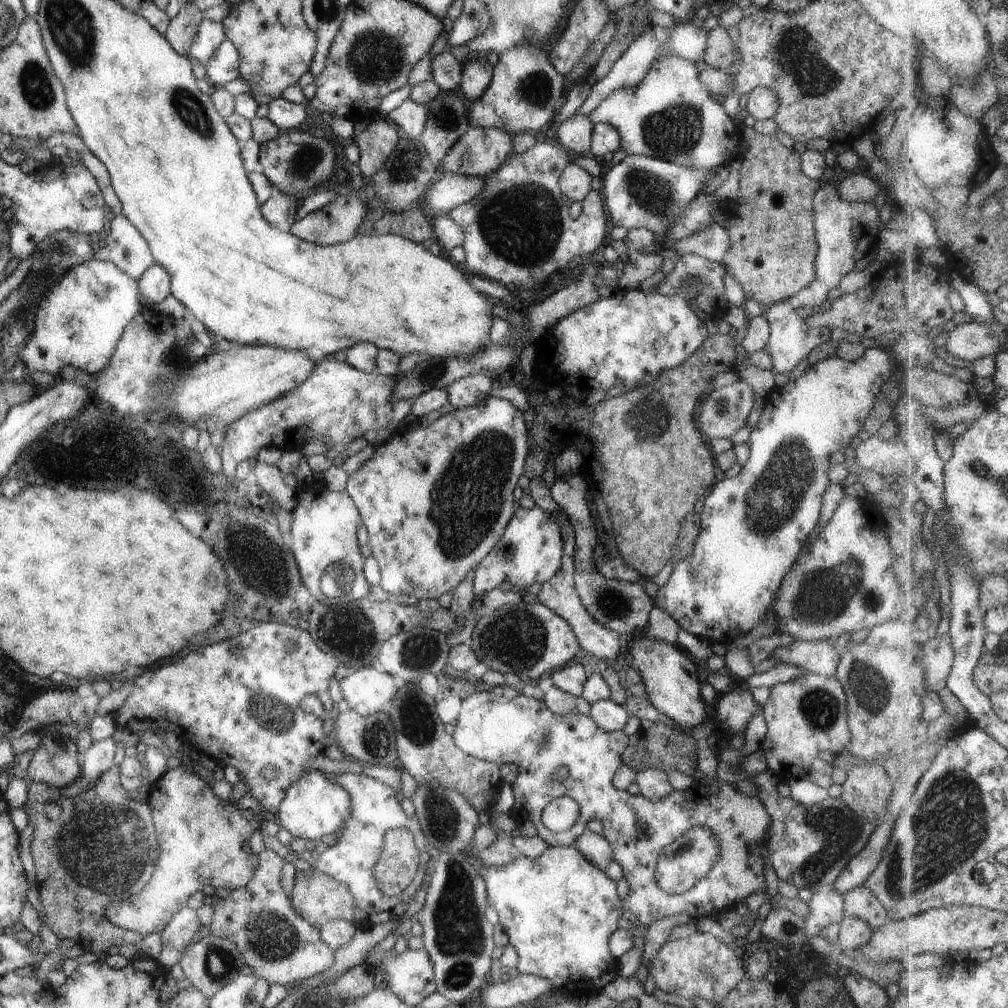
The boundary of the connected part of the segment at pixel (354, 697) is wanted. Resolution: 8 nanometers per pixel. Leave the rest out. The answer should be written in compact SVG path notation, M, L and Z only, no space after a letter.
M361 667L338 681L345 706L359 716L372 715L394 698L398 689L389 673Z

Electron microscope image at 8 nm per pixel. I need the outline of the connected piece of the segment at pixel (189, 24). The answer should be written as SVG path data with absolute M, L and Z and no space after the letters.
M189 2L169 20L163 36L177 54L187 56L191 41L203 22L202 12Z

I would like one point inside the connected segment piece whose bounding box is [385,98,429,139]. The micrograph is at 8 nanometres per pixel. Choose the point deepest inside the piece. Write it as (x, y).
(411, 117)

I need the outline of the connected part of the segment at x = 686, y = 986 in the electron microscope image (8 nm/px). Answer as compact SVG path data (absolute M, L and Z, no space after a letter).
M700 931L685 938L667 938L657 954L651 958L646 970L653 976L655 986L661 992L671 992L685 1000L702 998L715 1003L723 999L745 977L744 961L737 958L718 938Z

